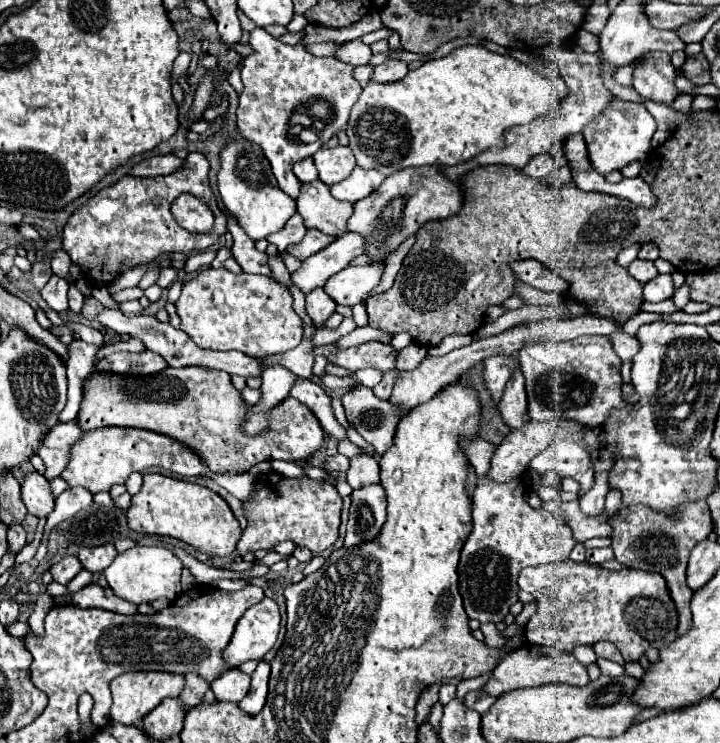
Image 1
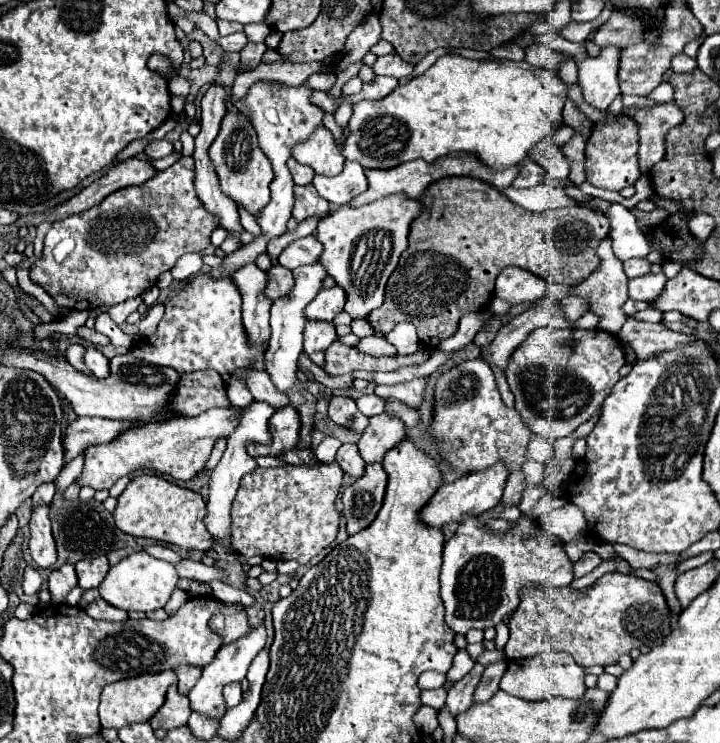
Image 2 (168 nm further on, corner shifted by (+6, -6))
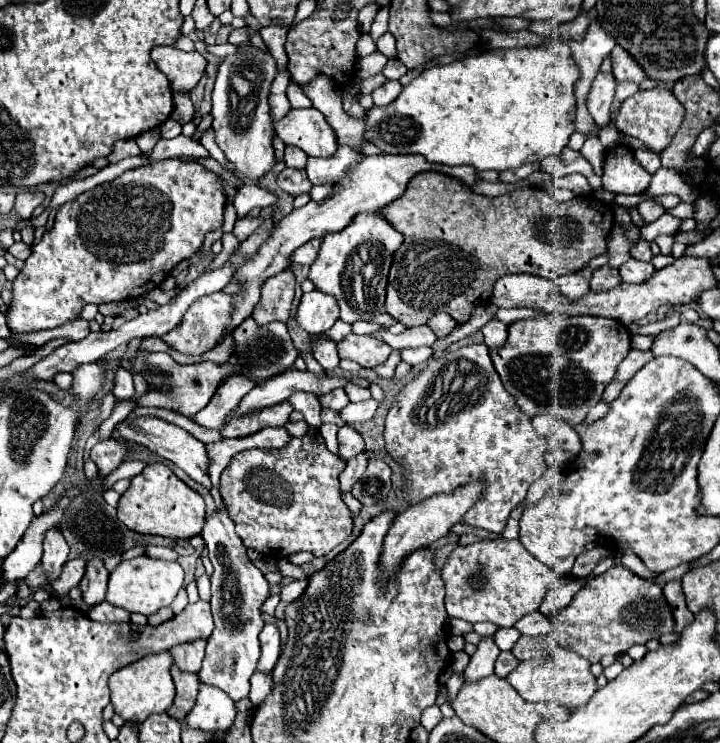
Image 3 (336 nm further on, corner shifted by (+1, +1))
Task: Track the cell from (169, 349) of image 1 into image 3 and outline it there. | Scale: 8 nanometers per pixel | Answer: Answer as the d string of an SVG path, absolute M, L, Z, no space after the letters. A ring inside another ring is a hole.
M295 391L295 393L289 397L289 403L291 403L297 411L303 411L305 421L307 421L311 427L319 427L319 425L321 425L321 419L319 419L321 405L319 405L317 401L319 401L317 395L305 393L305 391Z

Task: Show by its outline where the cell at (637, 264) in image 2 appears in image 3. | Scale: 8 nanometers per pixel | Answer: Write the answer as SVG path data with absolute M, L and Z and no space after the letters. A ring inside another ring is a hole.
M639 241L633 245L633 251L631 251L631 257L637 259L637 261L651 261L653 253L651 253L651 247L647 241Z

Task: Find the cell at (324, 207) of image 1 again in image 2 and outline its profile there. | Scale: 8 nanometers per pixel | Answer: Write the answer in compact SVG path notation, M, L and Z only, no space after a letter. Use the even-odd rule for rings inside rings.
M312 184L306 186L294 186L294 208L292 208L292 216L302 222L308 216L328 216L330 206L328 202L324 202L324 198L320 198L320 194L316 194L316 188Z

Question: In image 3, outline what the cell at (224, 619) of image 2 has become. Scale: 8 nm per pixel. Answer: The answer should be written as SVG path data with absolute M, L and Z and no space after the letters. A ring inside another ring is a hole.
M225 503L223 509L215 509L215 513L207 517L201 537L207 543L209 559L215 567L211 577L211 611L215 629L207 641L199 679L221 687L233 701L239 701L249 695L249 679L255 673L255 663L261 655L259 634L265 623L261 619L259 607L269 597L269 583L265 581L263 573L249 561L247 547L235 533L235 521L229 517Z

